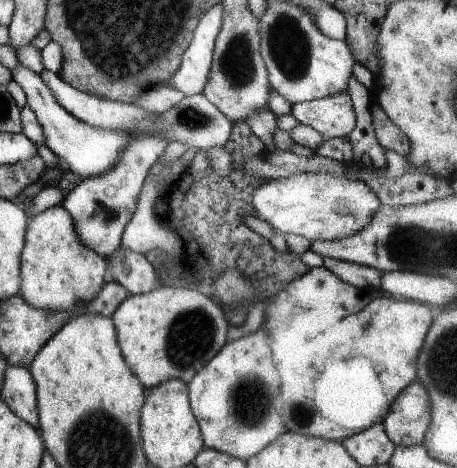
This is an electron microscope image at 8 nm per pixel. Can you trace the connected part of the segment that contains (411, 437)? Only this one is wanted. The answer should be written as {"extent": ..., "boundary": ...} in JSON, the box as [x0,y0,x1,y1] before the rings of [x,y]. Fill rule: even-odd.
{"extent":[383,381,430,447],"boundary":[[[413,381],[392,402],[383,424],[388,437],[396,446],[414,447],[422,445],[430,421],[430,397],[420,383]]]}

